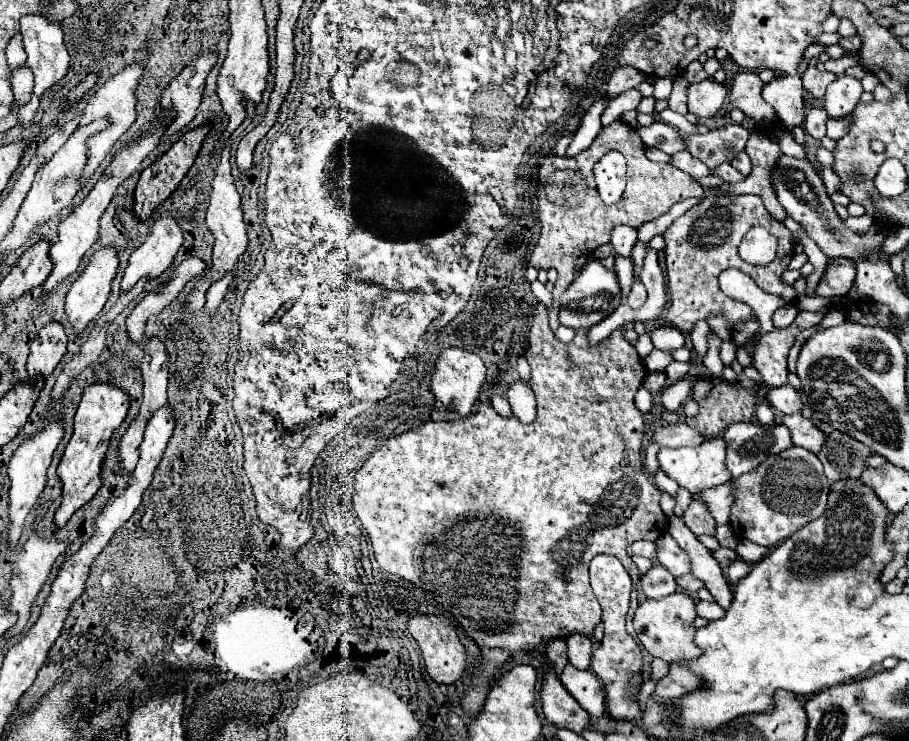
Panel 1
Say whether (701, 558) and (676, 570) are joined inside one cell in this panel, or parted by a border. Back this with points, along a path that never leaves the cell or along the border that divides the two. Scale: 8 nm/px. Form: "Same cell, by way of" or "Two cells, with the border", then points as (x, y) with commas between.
Two cells, with the border (666, 532), (677, 541), (679, 547), (690, 557), (692, 574)

